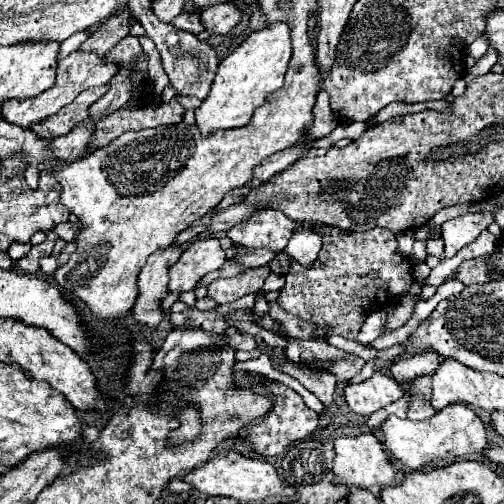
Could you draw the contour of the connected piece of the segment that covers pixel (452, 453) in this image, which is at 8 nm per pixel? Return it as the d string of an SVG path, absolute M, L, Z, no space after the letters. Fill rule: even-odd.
M450 404L444 410L440 410L430 420L412 422L408 418L390 416L382 424L384 432L384 444L386 448L408 468L412 470L424 470L430 466L436 466L436 462L442 460L456 460L474 452L484 452L488 458L492 458L492 448L488 442L488 434L484 428L484 422L476 416L474 410L470 410L464 404Z

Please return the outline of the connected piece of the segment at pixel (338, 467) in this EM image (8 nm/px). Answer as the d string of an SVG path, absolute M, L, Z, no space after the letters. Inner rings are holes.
M358 434L352 438L338 438L334 442L334 482L348 488L364 488L364 490L382 490L394 484L394 468L390 458L386 456L382 444L374 434Z

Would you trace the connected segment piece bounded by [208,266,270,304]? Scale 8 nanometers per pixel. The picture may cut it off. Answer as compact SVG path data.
M260 266L260 268L248 268L232 278L214 280L208 286L208 296L212 296L218 304L232 304L234 300L238 300L246 294L260 292L268 274L270 274L270 268Z

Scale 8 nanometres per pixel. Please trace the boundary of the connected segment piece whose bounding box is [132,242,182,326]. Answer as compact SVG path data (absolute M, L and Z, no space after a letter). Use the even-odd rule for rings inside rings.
M176 242L168 248L156 250L146 266L142 268L138 276L138 298L132 308L134 320L142 322L144 326L158 326L162 320L162 308L160 308L160 298L166 296L166 286L168 286L168 268L180 258L182 246Z

